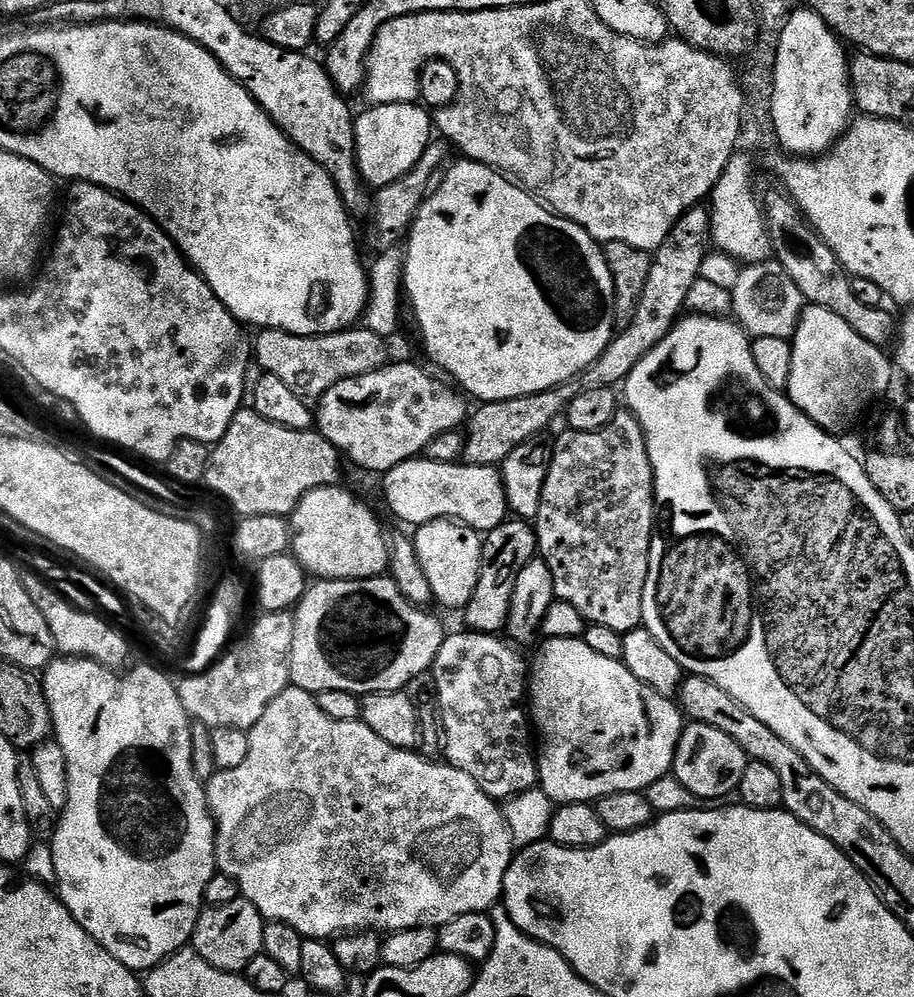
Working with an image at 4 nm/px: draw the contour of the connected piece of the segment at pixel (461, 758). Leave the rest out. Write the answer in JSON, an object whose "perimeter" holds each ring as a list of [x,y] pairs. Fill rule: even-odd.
{"perimeter":[[[471,630],[463,631],[456,632],[453,636],[452,633],[445,635],[442,646],[438,650],[438,654],[434,658],[430,669],[434,699],[442,729],[442,756],[447,763],[453,764],[454,767],[466,774],[470,774],[470,778],[474,778],[474,782],[478,782],[478,786],[482,786],[482,790],[488,796],[491,796],[493,800],[507,802],[514,796],[520,796],[524,792],[533,791],[538,784],[538,756],[534,751],[534,732],[530,727],[529,713],[526,711],[526,693],[530,679],[530,664],[527,659],[524,661],[520,657],[521,649],[519,647],[513,646],[507,639],[501,638],[499,635],[486,632],[473,632]]]}

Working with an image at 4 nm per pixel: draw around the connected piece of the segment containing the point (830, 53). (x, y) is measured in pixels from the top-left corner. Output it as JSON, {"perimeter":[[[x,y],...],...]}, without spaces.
{"perimeter":[[[800,6],[795,9],[783,21],[782,26],[784,29],[780,32],[780,41],[777,42],[776,48],[774,48],[775,60],[773,62],[773,80],[774,80],[774,96],[773,96],[773,116],[774,116],[774,128],[777,130],[777,138],[779,140],[779,147],[785,148],[788,154],[791,154],[796,158],[815,158],[828,152],[829,149],[836,144],[836,141],[843,136],[844,131],[848,129],[849,124],[854,119],[854,101],[852,98],[852,73],[850,71],[850,56],[849,53],[844,53],[845,45],[842,43],[839,36],[832,31],[832,28],[825,20],[816,13],[813,8],[807,6]]]}

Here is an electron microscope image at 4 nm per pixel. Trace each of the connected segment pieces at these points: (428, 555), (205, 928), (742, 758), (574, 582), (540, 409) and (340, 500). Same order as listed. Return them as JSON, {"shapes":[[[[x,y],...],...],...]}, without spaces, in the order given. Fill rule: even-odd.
{"shapes":[[[[435,520],[419,525],[415,529],[414,539],[418,562],[422,562],[422,570],[430,582],[433,601],[444,608],[462,610],[470,598],[474,598],[474,590],[478,586],[484,549],[481,533],[467,528],[459,520]]],[[[243,898],[226,902],[226,906],[205,907],[194,926],[190,941],[191,951],[197,952],[218,970],[242,974],[246,966],[250,966],[250,961],[264,951],[262,934],[265,923],[263,914],[254,906],[254,902]]],[[[688,722],[676,747],[674,775],[693,798],[701,796],[704,800],[712,800],[708,802],[716,802],[719,796],[728,796],[731,792],[733,795],[739,789],[748,761],[742,746],[738,746],[730,734],[722,734],[722,730],[714,730],[714,726]]],[[[627,410],[617,411],[616,417],[609,424],[602,426],[602,430],[586,430],[574,432],[564,430],[564,433],[556,440],[556,445],[551,445],[552,461],[550,470],[546,474],[546,482],[542,486],[542,502],[538,506],[538,514],[534,518],[534,527],[537,533],[564,532],[564,540],[548,540],[542,544],[542,558],[550,566],[550,574],[554,578],[554,590],[556,599],[562,602],[570,602],[578,614],[588,624],[598,626],[610,626],[610,630],[618,630],[621,634],[641,627],[644,623],[644,591],[646,590],[646,578],[650,570],[650,550],[652,538],[658,528],[658,505],[656,503],[656,487],[654,486],[654,474],[650,466],[650,454],[646,446],[646,438],[642,426],[635,414]]],[[[697,206],[686,210],[686,214],[682,214],[682,218],[678,218],[678,222],[674,222],[674,230],[670,230],[670,234],[666,234],[666,242],[662,242],[662,246],[658,246],[655,252],[651,253],[652,265],[650,266],[650,275],[646,278],[645,288],[642,289],[642,298],[638,298],[638,310],[634,314],[630,326],[620,328],[613,335],[612,340],[606,346],[606,350],[602,350],[602,354],[585,372],[581,372],[573,380],[567,380],[559,388],[551,388],[538,394],[526,394],[522,398],[489,400],[481,403],[479,405],[480,409],[477,412],[475,409],[471,413],[470,419],[466,424],[463,459],[467,463],[486,466],[487,468],[503,465],[504,459],[510,454],[514,454],[514,450],[518,450],[518,446],[522,446],[529,443],[533,438],[539,437],[536,435],[539,432],[546,431],[559,416],[561,419],[570,406],[570,402],[574,402],[574,398],[578,398],[578,394],[582,394],[586,390],[596,390],[598,388],[615,389],[617,386],[623,385],[629,374],[634,370],[634,366],[638,366],[638,362],[642,362],[642,358],[646,358],[646,354],[650,354],[650,350],[654,350],[654,346],[658,346],[658,342],[662,342],[662,338],[666,338],[666,334],[670,334],[672,327],[681,319],[688,303],[690,286],[694,286],[694,282],[700,279],[702,262],[708,257],[711,244],[711,211],[704,206]]],[[[344,486],[310,490],[310,494],[306,494],[292,512],[290,527],[291,555],[295,556],[309,577],[322,580],[369,580],[387,573],[389,537],[384,537],[384,528],[380,525],[379,518],[354,493],[347,492]]]]}

